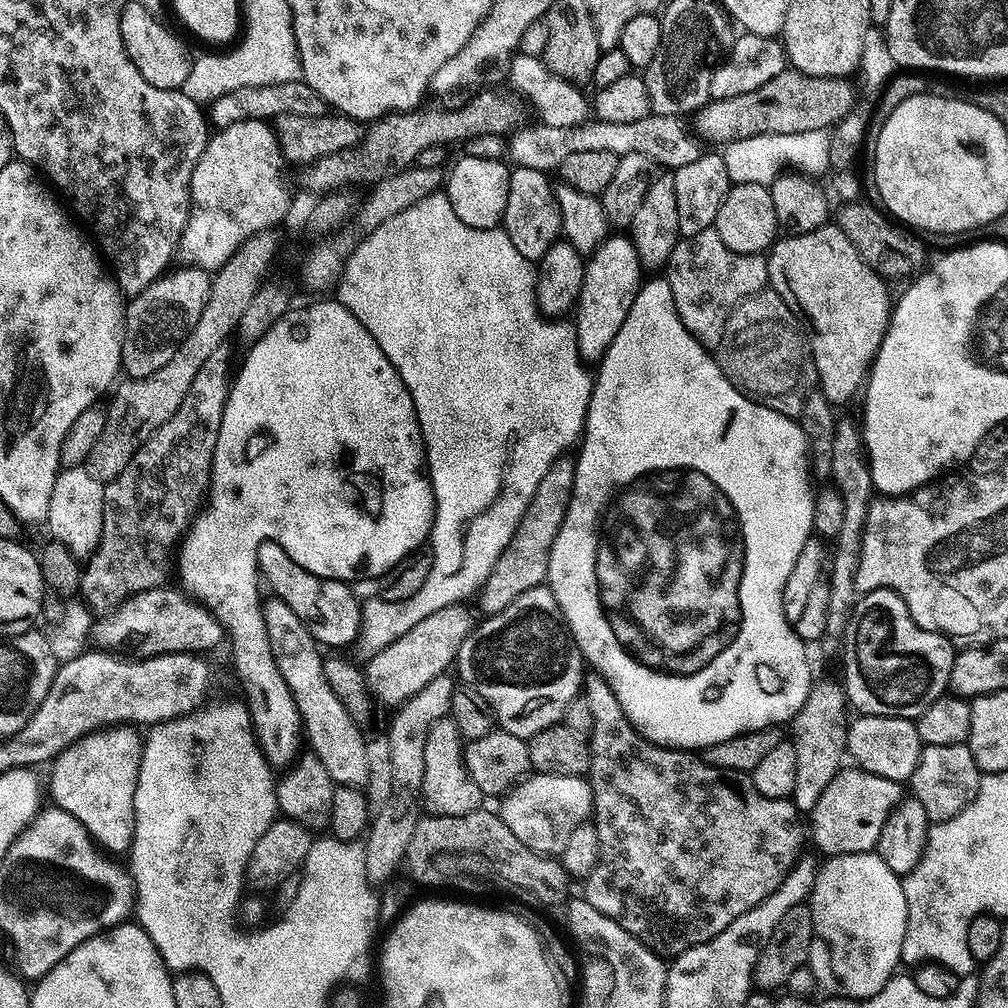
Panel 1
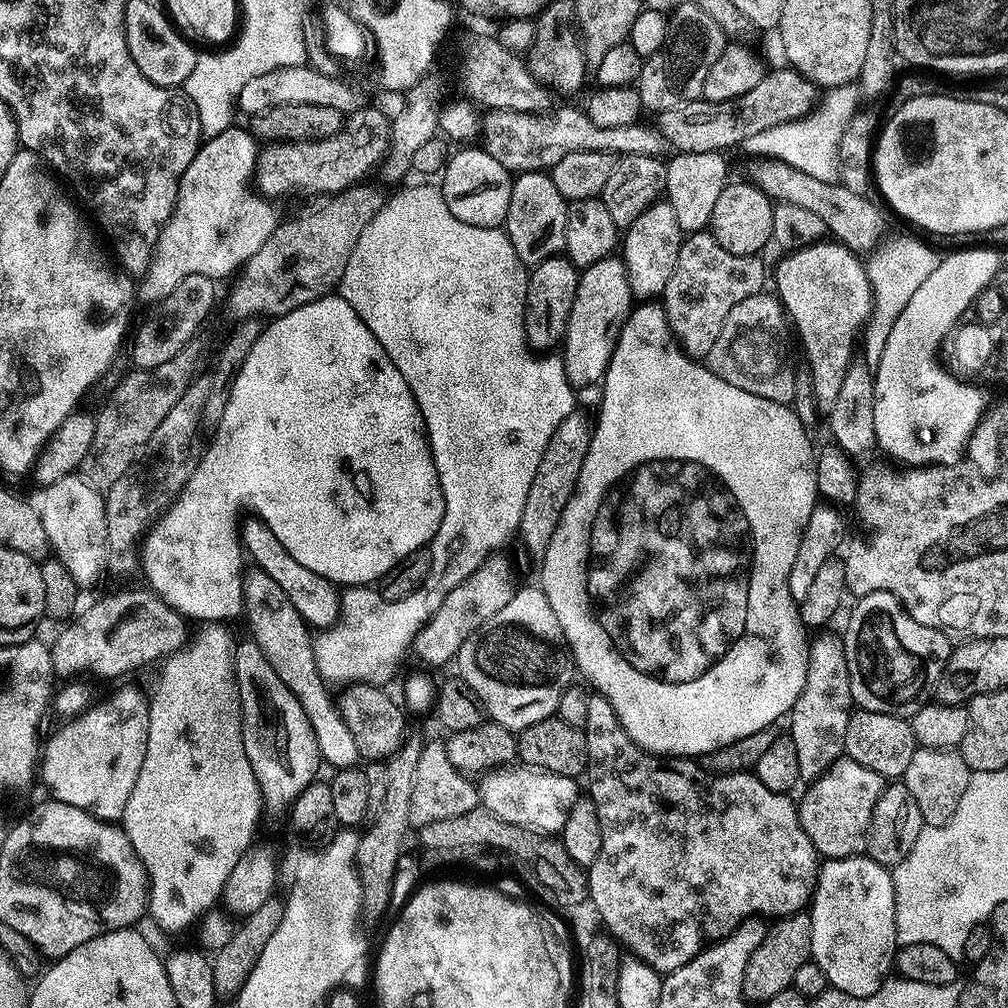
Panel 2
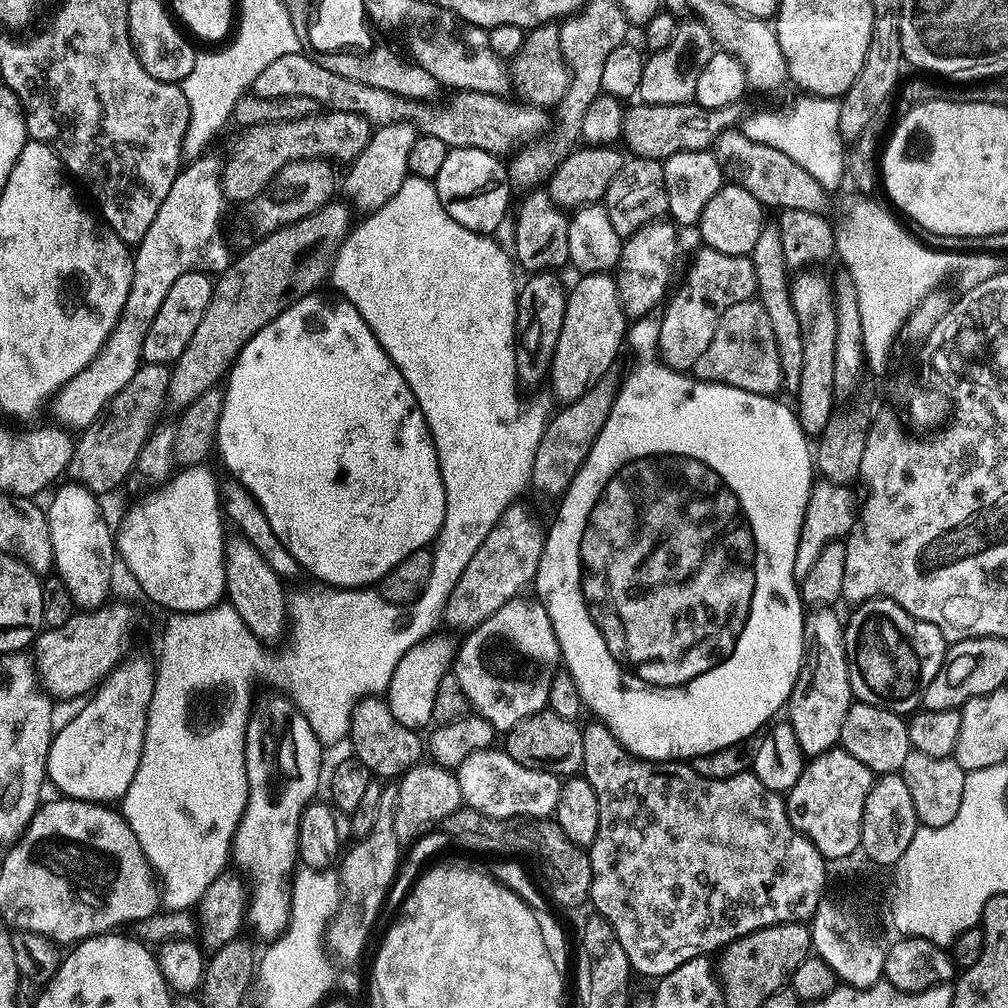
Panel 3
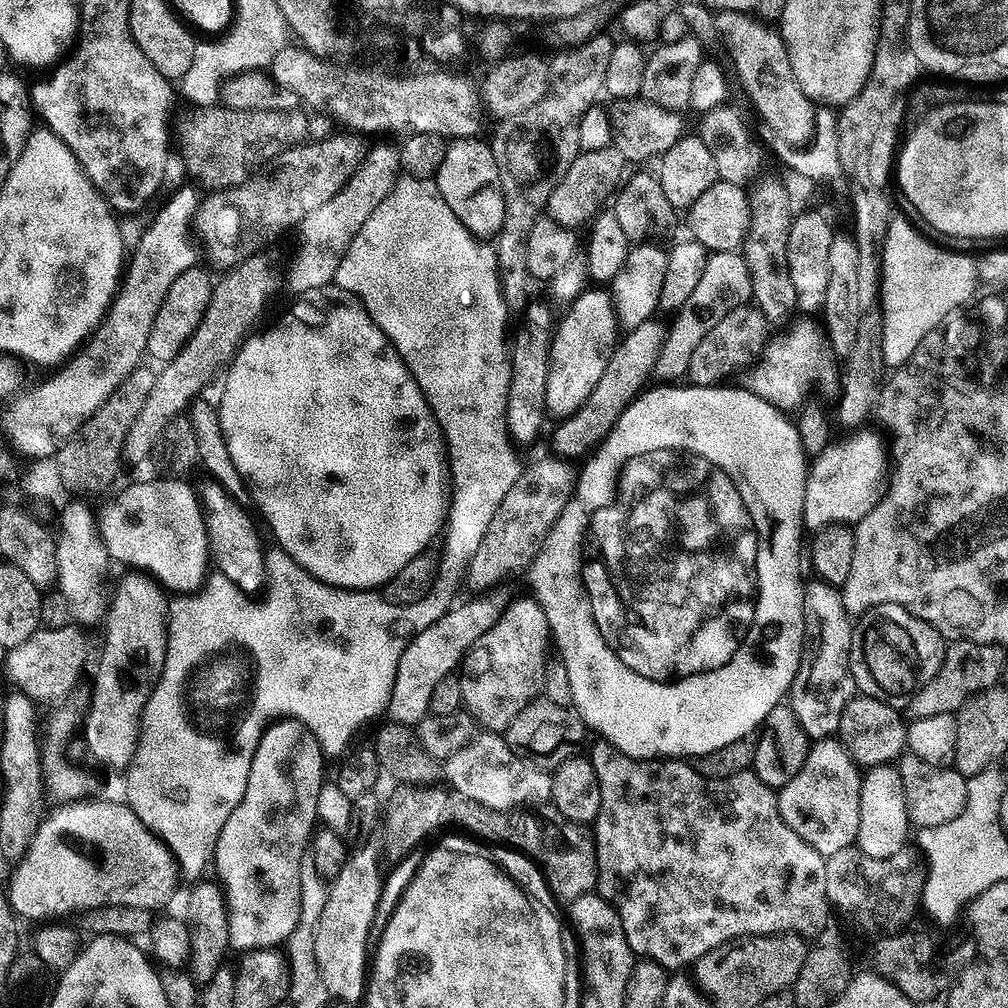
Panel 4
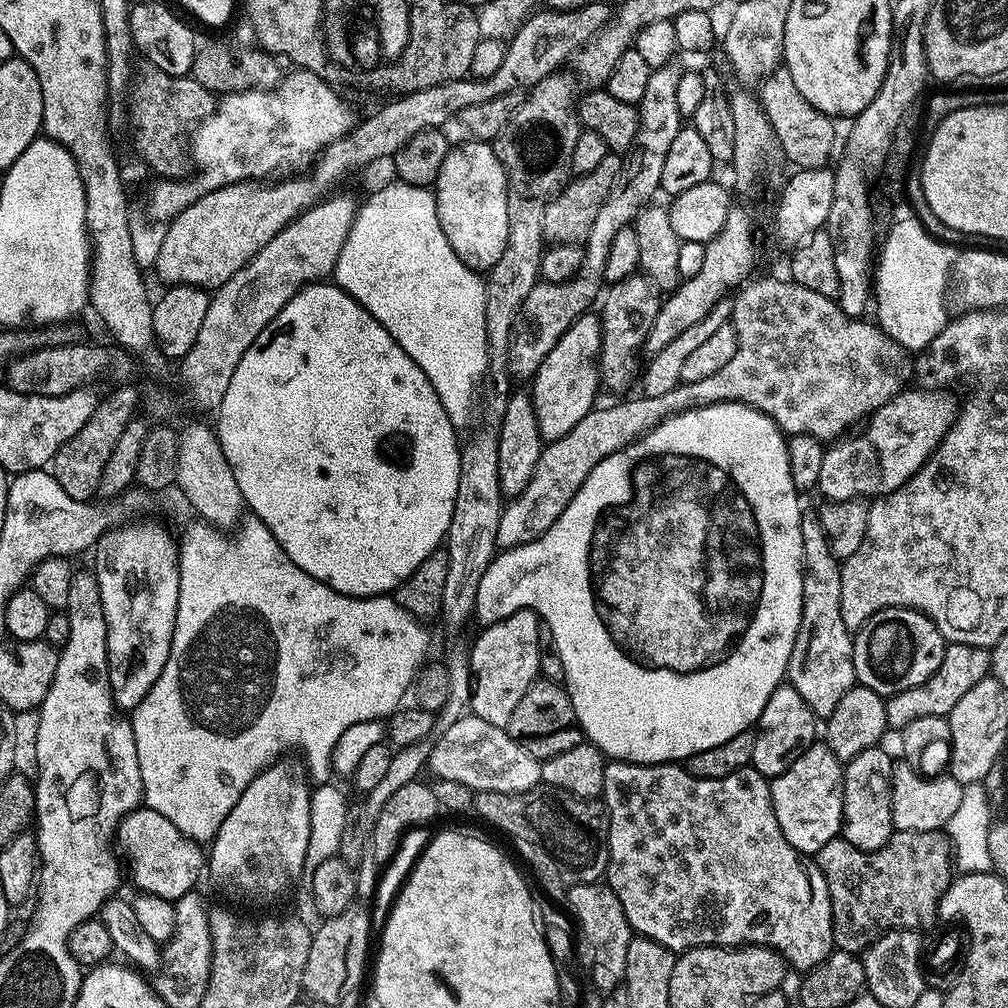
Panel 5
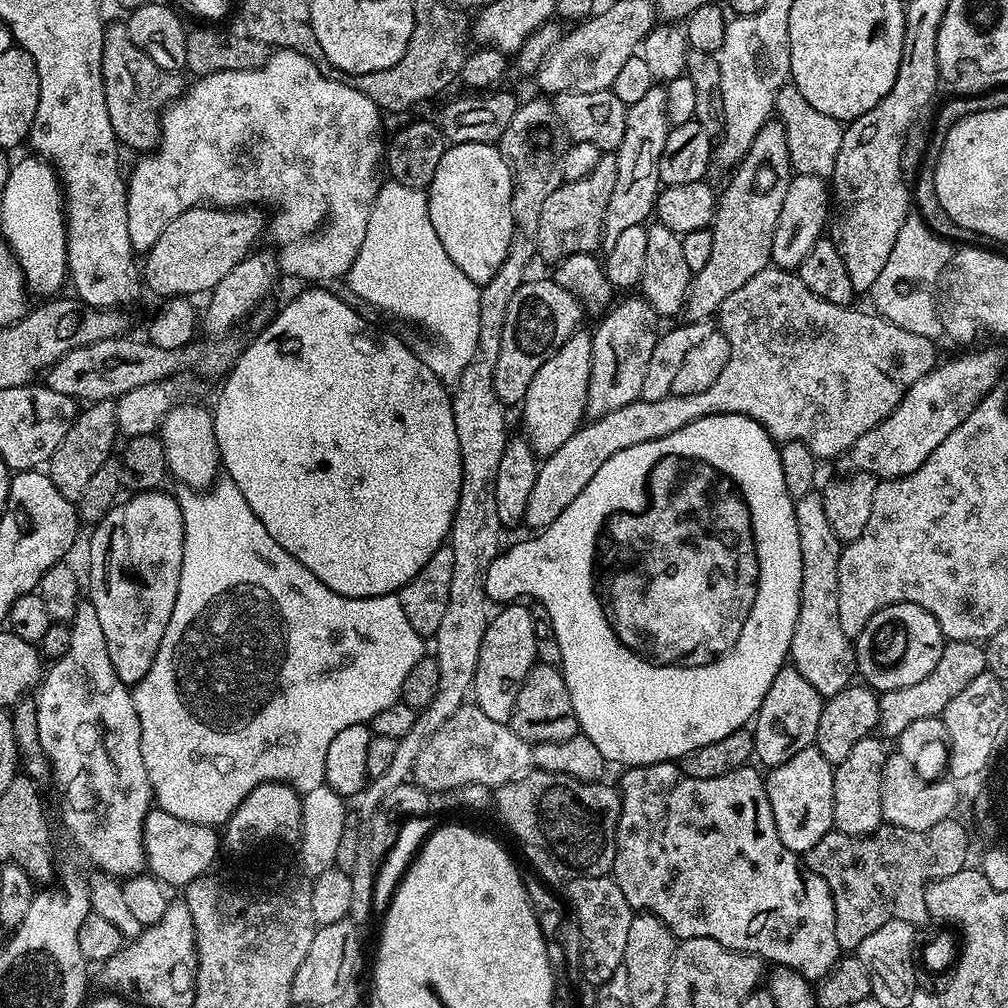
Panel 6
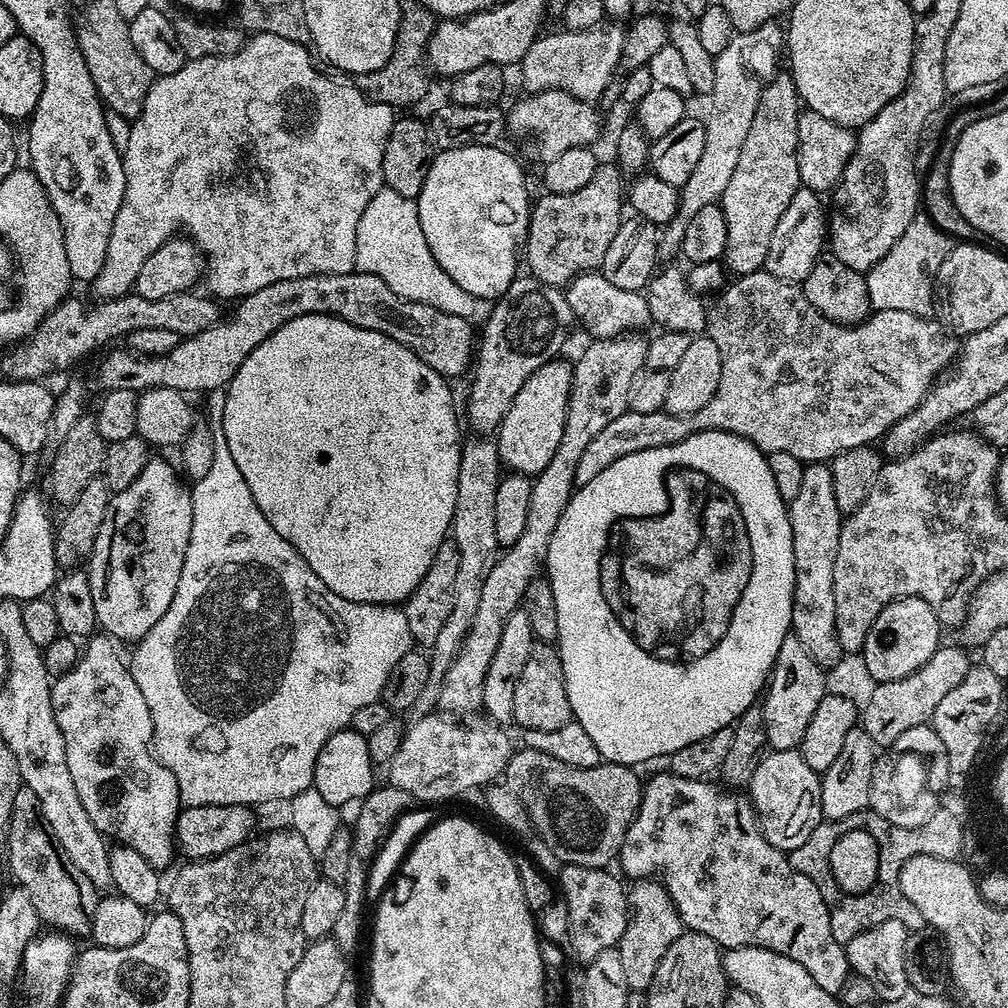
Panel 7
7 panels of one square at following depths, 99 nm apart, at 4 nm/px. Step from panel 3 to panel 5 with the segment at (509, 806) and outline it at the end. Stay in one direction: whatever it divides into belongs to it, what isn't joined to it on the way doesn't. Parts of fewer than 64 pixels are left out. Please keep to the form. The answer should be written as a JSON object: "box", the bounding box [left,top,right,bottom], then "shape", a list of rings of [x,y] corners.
{"box":[427,714,541,793],"shape":[[[465,714],[454,725],[450,726],[444,733],[435,737],[433,752],[428,758],[427,767],[432,770],[432,776],[436,778],[449,779],[460,782],[471,788],[473,793],[478,792],[530,792],[541,783],[540,765],[526,749],[521,748],[514,738],[508,736],[507,731],[498,726],[490,726],[490,722],[482,722],[482,718],[471,714]]]}

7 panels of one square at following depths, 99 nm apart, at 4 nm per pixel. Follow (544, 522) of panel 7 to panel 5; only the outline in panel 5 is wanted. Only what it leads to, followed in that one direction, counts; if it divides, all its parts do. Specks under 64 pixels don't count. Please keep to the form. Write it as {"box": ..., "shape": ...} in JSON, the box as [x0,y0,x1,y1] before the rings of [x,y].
{"box":[598,274,662,391],"shape":[[[633,274],[622,278],[616,284],[608,284],[602,296],[602,303],[598,308],[598,315],[602,325],[602,342],[600,343],[600,379],[603,387],[620,391],[632,378],[636,370],[636,352],[643,349],[646,334],[650,334],[650,326],[654,326],[654,318],[658,318],[658,310],[662,303],[661,289],[644,274]]]}

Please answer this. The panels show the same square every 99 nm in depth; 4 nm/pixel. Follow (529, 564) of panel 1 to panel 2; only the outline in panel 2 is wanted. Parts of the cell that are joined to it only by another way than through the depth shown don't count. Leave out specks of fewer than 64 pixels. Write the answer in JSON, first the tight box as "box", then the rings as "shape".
{"box":[518,410,593,554],"shape":[[[583,410],[571,412],[569,416],[562,418],[558,430],[554,430],[554,434],[542,454],[542,462],[538,462],[538,474],[534,474],[534,482],[530,482],[530,494],[526,494],[526,510],[522,510],[518,529],[519,539],[524,539],[525,546],[536,554],[545,552],[550,546],[550,538],[554,538],[554,530],[562,518],[562,510],[566,510],[566,502],[570,502],[576,489],[578,474],[582,470],[582,462],[590,450],[593,431],[593,421],[588,421],[588,416]]]}

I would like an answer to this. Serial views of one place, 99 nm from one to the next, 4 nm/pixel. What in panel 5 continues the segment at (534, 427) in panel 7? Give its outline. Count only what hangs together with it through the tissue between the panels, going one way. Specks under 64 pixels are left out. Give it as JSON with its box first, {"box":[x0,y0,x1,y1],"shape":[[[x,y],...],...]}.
{"box":[530,314,602,441],"shape":[[[585,314],[574,321],[566,334],[558,338],[554,350],[546,354],[542,366],[538,366],[535,376],[531,377],[530,395],[534,402],[534,414],[538,418],[538,430],[545,441],[562,438],[562,434],[570,434],[586,414],[597,407],[596,391],[601,391],[602,381],[600,379],[600,343],[602,342],[602,325],[599,315]]]}

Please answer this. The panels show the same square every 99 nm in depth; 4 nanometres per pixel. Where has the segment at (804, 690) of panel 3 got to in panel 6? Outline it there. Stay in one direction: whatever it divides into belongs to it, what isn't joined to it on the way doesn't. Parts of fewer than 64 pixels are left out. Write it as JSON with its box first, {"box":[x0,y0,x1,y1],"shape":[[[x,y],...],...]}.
{"box":[790,491,857,698],"shape":[[[819,491],[806,494],[795,501],[795,506],[798,542],[802,546],[802,582],[800,609],[790,642],[790,664],[820,696],[827,698],[849,687],[857,675],[856,649],[850,637],[842,634],[842,622],[838,618],[838,562],[842,542],[830,530]]]}

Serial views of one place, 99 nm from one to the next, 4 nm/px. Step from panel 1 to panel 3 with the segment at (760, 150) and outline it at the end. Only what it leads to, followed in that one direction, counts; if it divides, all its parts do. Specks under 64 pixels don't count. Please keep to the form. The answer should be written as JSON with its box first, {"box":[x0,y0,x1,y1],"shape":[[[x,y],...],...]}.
{"box":[742,94,846,190],"shape":[[[811,94],[801,97],[793,106],[792,112],[786,113],[785,116],[778,112],[745,115],[742,131],[746,138],[750,138],[754,143],[774,146],[774,150],[782,150],[782,154],[794,158],[794,162],[798,162],[798,166],[802,166],[802,170],[813,176],[825,190],[836,187],[839,189],[839,184],[846,180],[846,141],[841,138],[838,130],[840,100]]]}

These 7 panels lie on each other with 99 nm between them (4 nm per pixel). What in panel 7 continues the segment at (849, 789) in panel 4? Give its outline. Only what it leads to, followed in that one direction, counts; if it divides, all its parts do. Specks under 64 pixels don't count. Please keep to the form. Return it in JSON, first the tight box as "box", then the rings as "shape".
{"box":[746,748,821,854],"shape":[[[795,748],[769,751],[761,755],[756,764],[746,792],[764,837],[779,852],[787,854],[802,846],[802,842],[806,842],[806,838],[810,838],[810,834],[814,834],[816,827],[821,824],[820,778],[821,773],[810,770],[802,754]]]}

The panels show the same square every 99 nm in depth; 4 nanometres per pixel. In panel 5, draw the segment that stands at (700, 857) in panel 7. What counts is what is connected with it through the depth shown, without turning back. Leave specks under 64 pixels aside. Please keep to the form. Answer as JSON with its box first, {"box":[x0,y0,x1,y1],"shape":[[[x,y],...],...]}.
{"box":[602,760,834,974],"shape":[[[612,760],[611,762],[605,763],[604,769],[606,770],[606,782],[604,783],[602,803],[608,813],[608,871],[606,873],[606,883],[610,890],[614,890],[614,894],[618,894],[618,902],[622,902],[622,910],[626,914],[626,922],[630,925],[635,935],[645,936],[648,940],[658,942],[677,954],[687,952],[690,948],[706,948],[709,946],[748,945],[772,948],[774,951],[780,953],[795,971],[797,968],[800,974],[808,973],[812,967],[818,965],[818,963],[822,962],[823,959],[826,959],[827,956],[834,951],[834,945],[832,943],[832,903],[830,902],[828,887],[826,886],[826,878],[811,855],[800,852],[794,846],[790,846],[790,842],[786,842],[786,834],[782,834],[782,826],[778,826],[778,818],[774,814],[769,777],[762,775],[757,768],[749,766],[738,770],[734,774],[730,774],[726,778],[703,780],[702,778],[694,778],[688,772],[687,767],[681,766],[676,762],[671,764],[629,764],[626,760]]]}

